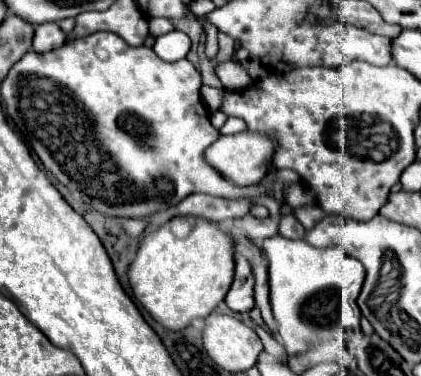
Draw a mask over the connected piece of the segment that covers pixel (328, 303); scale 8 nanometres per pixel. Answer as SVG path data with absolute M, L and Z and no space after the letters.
M282 235L264 239L262 251L270 263L270 305L278 321L278 331L286 347L286 359L304 353L310 347L314 329L360 325L356 297L364 283L364 267L338 247L318 249L302 239L286 239Z

